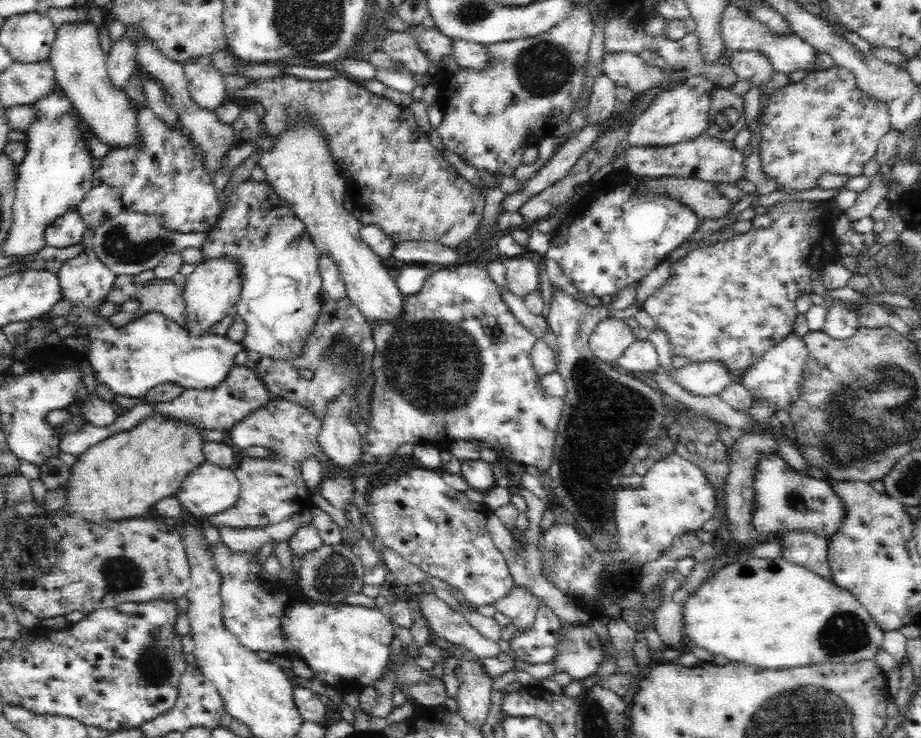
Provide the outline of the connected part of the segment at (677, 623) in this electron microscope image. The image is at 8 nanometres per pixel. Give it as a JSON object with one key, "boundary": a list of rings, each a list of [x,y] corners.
{"boundary":[[[670,598],[654,611],[655,628],[664,647],[677,647],[685,632],[684,608]]]}

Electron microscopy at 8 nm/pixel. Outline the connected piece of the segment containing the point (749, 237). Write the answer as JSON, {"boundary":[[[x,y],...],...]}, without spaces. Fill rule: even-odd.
{"boundary":[[[792,201],[790,203],[786,204],[774,204],[774,206],[770,206],[768,210],[768,214],[771,217],[772,225],[769,229],[752,229],[751,231],[748,231],[747,233],[744,233],[743,235],[736,235],[733,239],[730,239],[729,241],[725,240],[724,237],[721,239],[721,241],[718,241],[715,245],[708,244],[706,240],[702,240],[702,242],[698,242],[698,247],[695,251],[692,251],[691,253],[688,253],[684,259],[681,261],[678,261],[677,263],[671,264],[671,275],[669,279],[658,289],[652,293],[651,296],[649,296],[644,302],[643,305],[640,307],[641,309],[645,310],[648,313],[648,316],[652,318],[655,322],[656,326],[656,333],[661,334],[664,332],[668,338],[670,338],[670,344],[671,346],[671,352],[673,356],[684,356],[686,358],[686,362],[690,364],[700,364],[705,363],[706,361],[716,361],[716,363],[722,365],[724,367],[724,371],[730,375],[731,381],[738,381],[742,382],[743,376],[761,359],[764,358],[764,355],[767,355],[770,351],[774,350],[776,346],[782,344],[784,341],[788,340],[788,336],[794,334],[792,330],[792,326],[794,326],[794,320],[796,320],[796,316],[798,314],[797,310],[795,309],[795,299],[797,298],[797,295],[802,289],[805,289],[810,294],[810,287],[808,287],[808,274],[812,273],[815,269],[818,272],[818,275],[821,274],[823,267],[826,264],[829,264],[832,262],[832,260],[838,260],[840,258],[838,252],[835,252],[834,250],[834,239],[832,239],[832,230],[833,226],[832,223],[830,223],[830,219],[828,219],[828,215],[824,216],[824,209],[822,209],[822,206],[824,206],[825,202],[821,201]]]}

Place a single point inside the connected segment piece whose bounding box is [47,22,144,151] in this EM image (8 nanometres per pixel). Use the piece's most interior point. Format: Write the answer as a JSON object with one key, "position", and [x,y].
{"position":[80,67]}

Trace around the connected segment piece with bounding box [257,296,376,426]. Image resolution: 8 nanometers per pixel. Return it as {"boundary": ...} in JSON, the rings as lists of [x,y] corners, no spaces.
{"boundary":[[[347,296],[334,300],[327,297],[316,314],[316,322],[310,332],[304,334],[302,346],[290,358],[263,357],[258,362],[258,374],[266,385],[272,399],[286,400],[308,411],[308,415],[321,424],[327,417],[329,404],[336,403],[342,395],[350,397],[350,404],[344,410],[344,418],[352,425],[373,419],[372,396],[376,386],[373,342],[374,327],[370,326],[362,313]]]}

